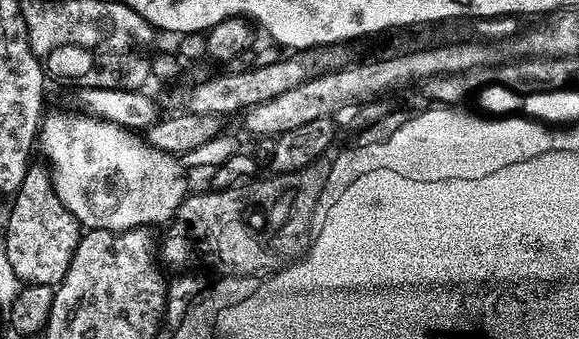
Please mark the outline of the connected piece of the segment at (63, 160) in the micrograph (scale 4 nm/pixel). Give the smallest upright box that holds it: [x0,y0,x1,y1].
[38,113,189,235]

